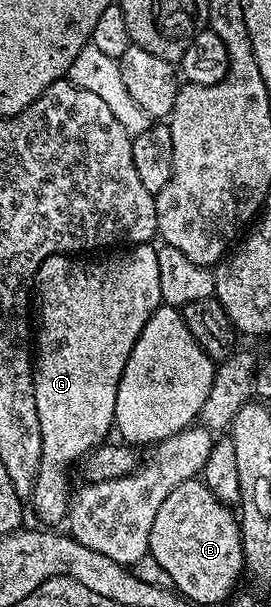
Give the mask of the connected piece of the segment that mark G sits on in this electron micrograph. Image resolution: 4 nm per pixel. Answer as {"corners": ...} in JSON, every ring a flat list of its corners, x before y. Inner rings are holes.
{"corners":[[153,244,136,245,127,248,125,251,114,251,109,255,98,255,95,261,89,261,86,255,67,255,57,253,48,259,44,259,44,263,40,263,38,274,33,279,32,285,36,290,36,301,38,297,38,321,36,317,36,356,33,358,34,367,34,394,36,395,36,415,40,419,40,443,42,444,42,458,40,459,40,469,36,475,36,487,34,488,34,496,32,504,38,512,38,517,43,526,54,527,57,521,61,522,65,518,66,510,70,507,70,499,72,496,72,488,70,489,70,477,66,472,71,469,75,463,81,462,86,454,97,449,99,445,107,440,106,437,112,433,114,429,114,412,116,411,116,391,120,387,120,379,124,375,124,367,128,355,132,355,132,347,136,347,136,339,140,335,140,331,144,331,144,323,148,323,148,319,158,306,163,304,160,295,160,259,158,258,158,249]]}

